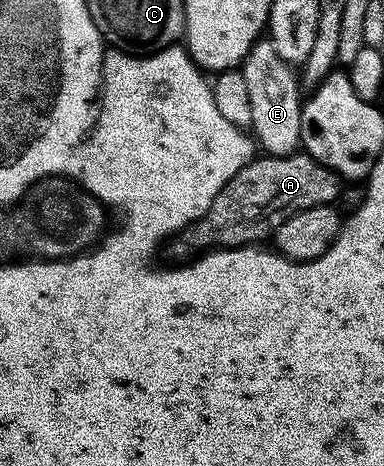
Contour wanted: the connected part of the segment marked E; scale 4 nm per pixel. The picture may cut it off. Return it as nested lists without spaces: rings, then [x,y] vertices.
[[[259,40],[242,61],[240,69],[248,87],[252,107],[249,129],[257,145],[261,149],[263,146],[266,149],[263,151],[272,158],[283,158],[295,153],[302,145],[300,116],[304,101],[300,78],[295,67],[282,59],[280,52],[276,52],[276,48],[269,40]]]

